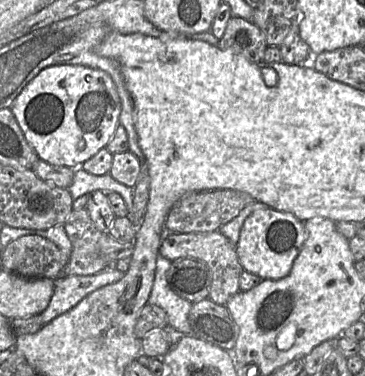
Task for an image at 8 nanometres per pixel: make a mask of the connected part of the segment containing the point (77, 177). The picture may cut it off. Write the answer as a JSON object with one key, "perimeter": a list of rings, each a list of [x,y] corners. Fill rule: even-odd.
{"perimeter":[[[76,168],[73,182],[67,189],[73,200],[93,191],[103,191],[105,194],[118,193],[123,198],[128,209],[128,218],[131,219],[133,189],[117,182],[109,174],[96,176],[85,172],[82,168]]]}

